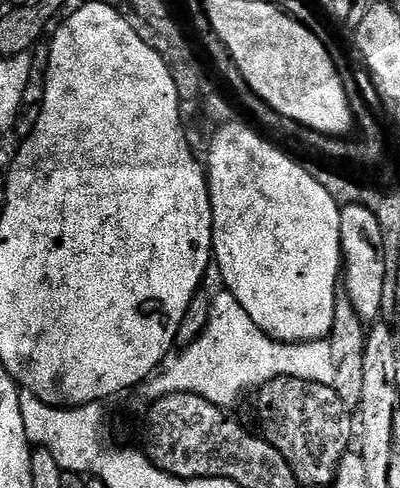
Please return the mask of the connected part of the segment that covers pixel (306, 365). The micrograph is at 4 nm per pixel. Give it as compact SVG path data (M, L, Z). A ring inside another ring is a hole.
M219 292L210 305L208 326L196 338L196 342L181 349L177 353L179 356L175 355L169 361L170 369L167 372L159 371L145 385L150 398L187 392L204 398L209 404L227 406L236 403L245 392L253 393L281 376L330 385L333 363L329 339L312 340L305 344L283 344L259 330L256 322L248 318L248 310L236 302L231 292Z

